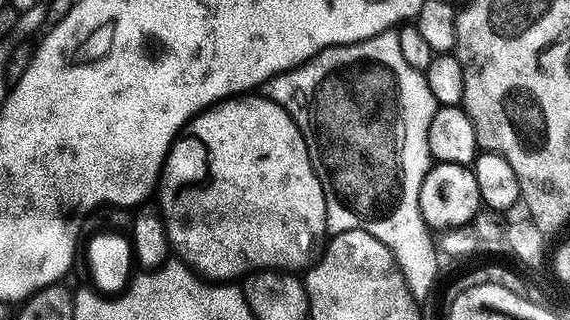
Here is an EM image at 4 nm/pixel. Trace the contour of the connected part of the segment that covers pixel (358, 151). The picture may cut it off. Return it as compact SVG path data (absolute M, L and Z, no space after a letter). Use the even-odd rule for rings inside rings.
M385 30L382 34L371 36L362 42L352 42L346 46L328 46L326 50L320 50L315 57L308 58L302 66L291 68L287 72L277 74L266 80L263 87L264 97L270 98L275 104L279 104L289 115L297 121L299 132L303 132L303 140L307 144L307 152L311 156L311 164L323 184L325 203L327 204L327 224L330 235L342 234L344 230L362 230L371 232L375 240L379 240L395 256L395 264L403 272L407 280L407 288L413 293L414 298L424 300L433 290L437 282L437 258L439 259L439 246L431 233L431 227L423 220L419 208L419 188L423 188L425 174L431 165L429 157L429 145L427 144L427 128L431 128L431 116L437 111L435 96L431 96L431 88L427 88L427 80L422 71L411 68L407 60L403 60L399 48L399 36L397 30Z

